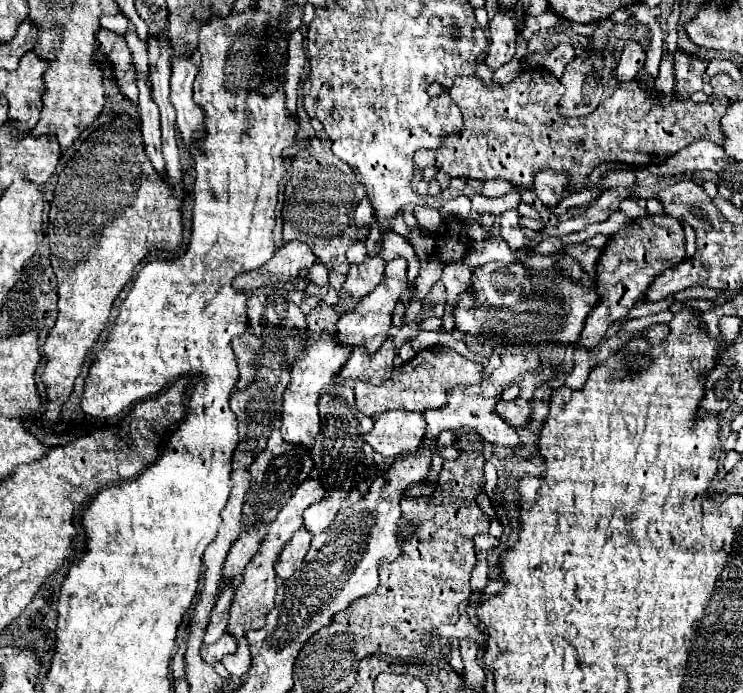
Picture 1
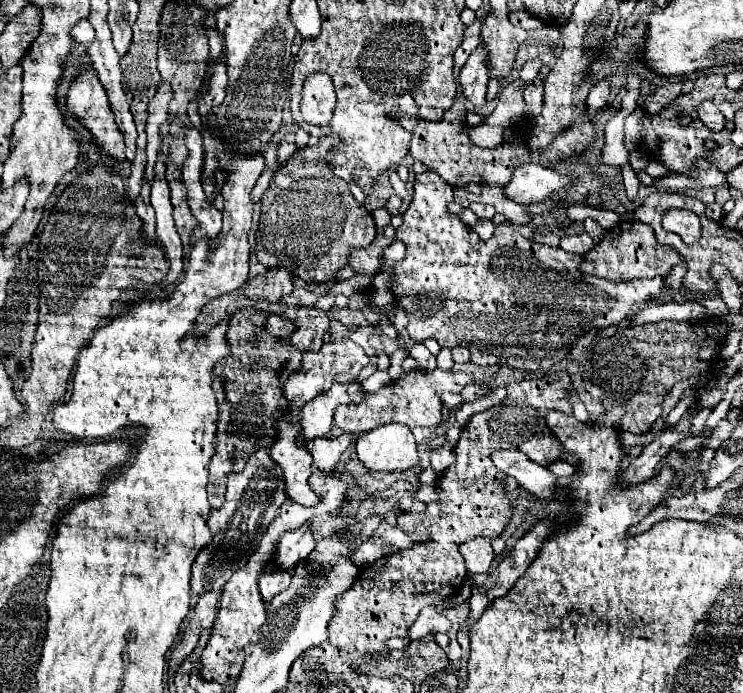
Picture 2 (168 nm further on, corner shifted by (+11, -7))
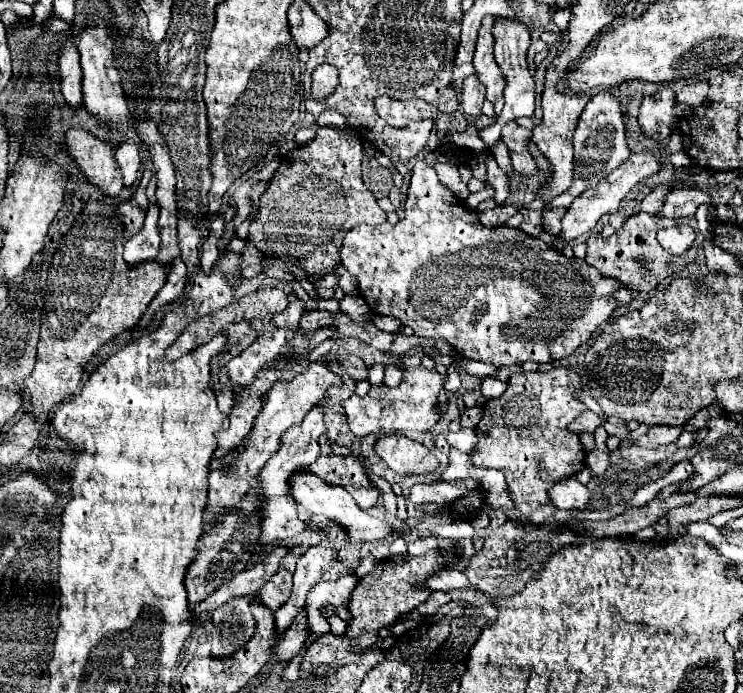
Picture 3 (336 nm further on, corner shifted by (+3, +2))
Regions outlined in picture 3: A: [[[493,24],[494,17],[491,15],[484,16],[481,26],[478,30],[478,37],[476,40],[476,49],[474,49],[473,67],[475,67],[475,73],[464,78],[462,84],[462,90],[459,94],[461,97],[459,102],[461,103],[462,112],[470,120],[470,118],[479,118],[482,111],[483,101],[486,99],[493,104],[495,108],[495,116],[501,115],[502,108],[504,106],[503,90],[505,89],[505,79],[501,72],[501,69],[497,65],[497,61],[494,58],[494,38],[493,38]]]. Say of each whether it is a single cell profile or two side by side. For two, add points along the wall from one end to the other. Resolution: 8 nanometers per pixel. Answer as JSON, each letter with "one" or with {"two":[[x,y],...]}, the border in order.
{"A":{"two":[[475,72],[480,84],[484,88],[485,99]]}}

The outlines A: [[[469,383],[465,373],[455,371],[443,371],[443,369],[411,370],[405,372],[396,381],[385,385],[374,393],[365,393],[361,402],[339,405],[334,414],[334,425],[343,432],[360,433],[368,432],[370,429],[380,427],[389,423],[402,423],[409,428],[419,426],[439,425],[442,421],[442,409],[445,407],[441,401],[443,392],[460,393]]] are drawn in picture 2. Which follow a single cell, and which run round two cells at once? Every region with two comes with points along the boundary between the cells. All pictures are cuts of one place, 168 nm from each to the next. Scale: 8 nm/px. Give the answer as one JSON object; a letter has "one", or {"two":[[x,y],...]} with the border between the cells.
{"A":"one"}

